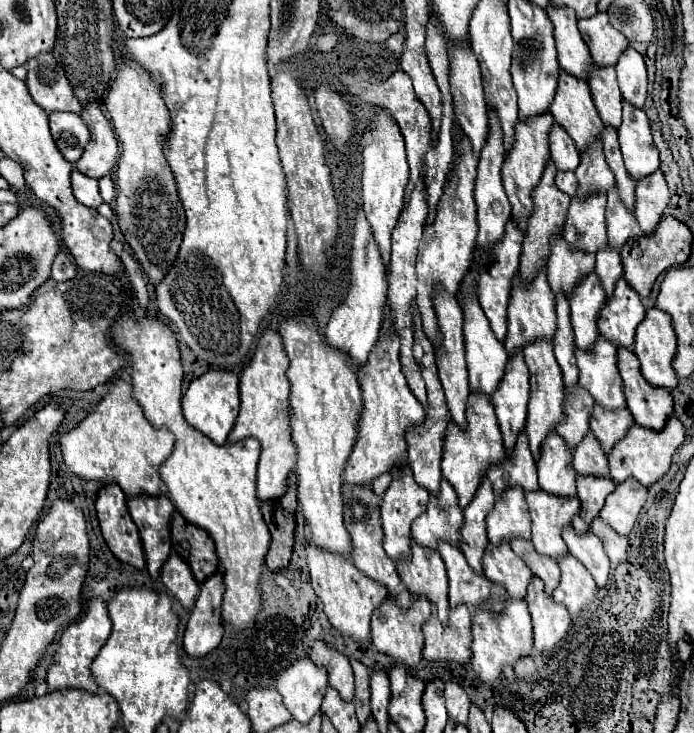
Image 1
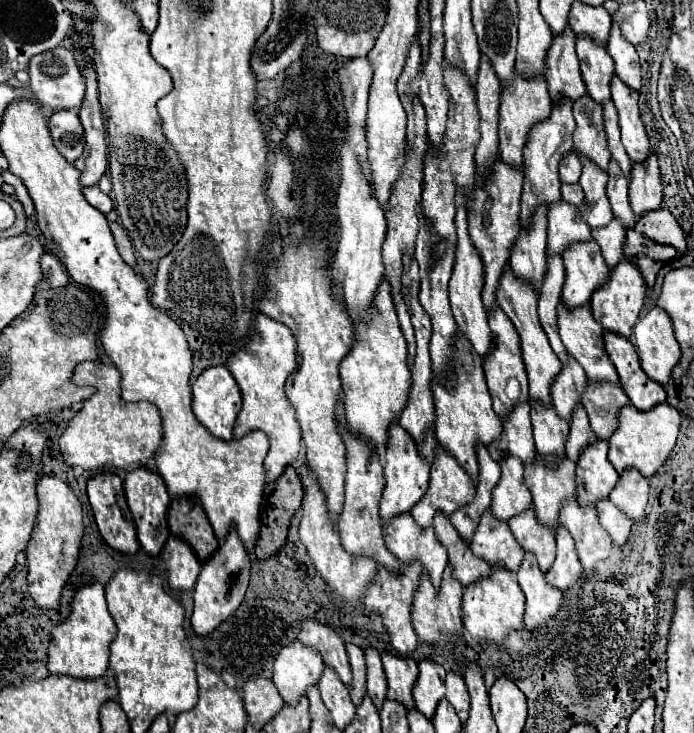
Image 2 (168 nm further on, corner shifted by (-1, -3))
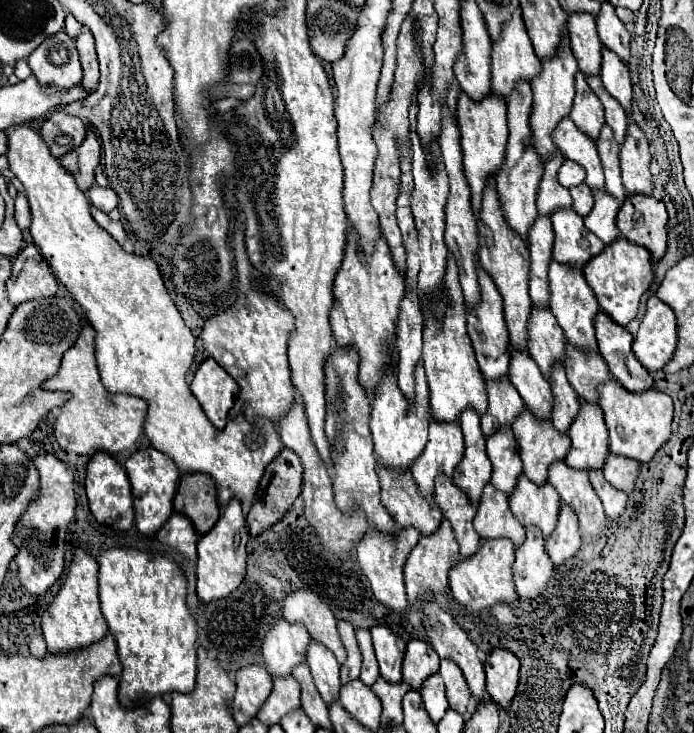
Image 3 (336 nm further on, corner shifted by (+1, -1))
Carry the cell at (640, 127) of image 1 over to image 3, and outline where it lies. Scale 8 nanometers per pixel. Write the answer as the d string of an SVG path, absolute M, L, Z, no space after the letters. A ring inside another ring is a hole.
M603 48L601 80L607 92L623 106L625 114L631 116L631 74L629 68L611 50Z

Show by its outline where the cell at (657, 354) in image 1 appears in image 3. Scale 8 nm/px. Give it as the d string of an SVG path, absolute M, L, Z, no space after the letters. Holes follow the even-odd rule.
M651 296L639 332L633 340L633 352L649 372L657 372L663 370L663 366L671 360L675 346L677 346L675 314L657 296Z

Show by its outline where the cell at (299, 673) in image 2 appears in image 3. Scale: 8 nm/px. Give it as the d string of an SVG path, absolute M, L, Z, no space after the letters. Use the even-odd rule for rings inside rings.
M279 618L263 640L263 658L271 676L291 676L293 668L307 662L305 652L311 636L303 624L289 624Z

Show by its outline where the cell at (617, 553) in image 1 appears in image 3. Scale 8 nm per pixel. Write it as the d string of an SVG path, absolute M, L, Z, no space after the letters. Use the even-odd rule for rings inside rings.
M591 470L589 472L589 478L591 478L591 484L597 492L597 496L601 498L603 506L605 506L605 514L611 522L619 520L621 514L625 512L627 508L627 494L625 492L619 492L617 488L613 488L605 478L603 478L603 472L601 470Z

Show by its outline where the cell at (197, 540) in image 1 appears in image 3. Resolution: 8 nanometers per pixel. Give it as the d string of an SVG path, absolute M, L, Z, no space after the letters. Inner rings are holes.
M205 474L181 476L173 500L173 510L177 514L187 516L199 536L209 532L209 528L213 528L213 524L219 520L219 506L213 480Z

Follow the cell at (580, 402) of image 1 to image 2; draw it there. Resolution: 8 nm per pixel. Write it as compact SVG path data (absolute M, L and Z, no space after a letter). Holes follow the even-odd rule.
M569 354L567 364L563 364L561 372L555 376L555 382L551 384L551 402L561 418L569 422L573 408L579 404L581 392L585 390L587 374L581 370L579 362Z

